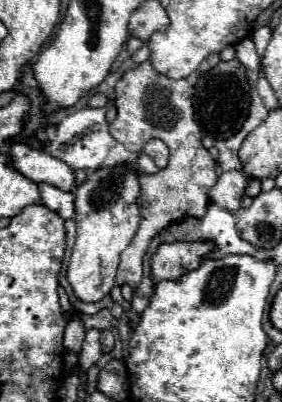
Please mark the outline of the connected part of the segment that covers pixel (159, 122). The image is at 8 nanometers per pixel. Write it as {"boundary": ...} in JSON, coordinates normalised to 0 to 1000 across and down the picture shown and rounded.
{"boundary":[[[528,152],[500,157],[486,172],[443,177],[436,197],[415,206],[415,291],[394,306],[394,336],[436,356],[457,376],[500,376],[507,361],[535,341],[564,341],[599,366],[599,405],[564,430],[500,430],[500,490],[486,495],[500,555],[465,600],[465,609],[429,629],[436,649],[422,654],[408,704],[457,704],[472,719],[500,704],[507,689],[507,639],[535,595],[592,570],[621,550],[649,550],[656,540],[713,545],[741,510],[741,470],[770,455],[770,400],[748,381],[713,361],[713,321],[684,296],[677,236],[684,216],[656,197],[592,197],[585,187],[543,177]]]}

